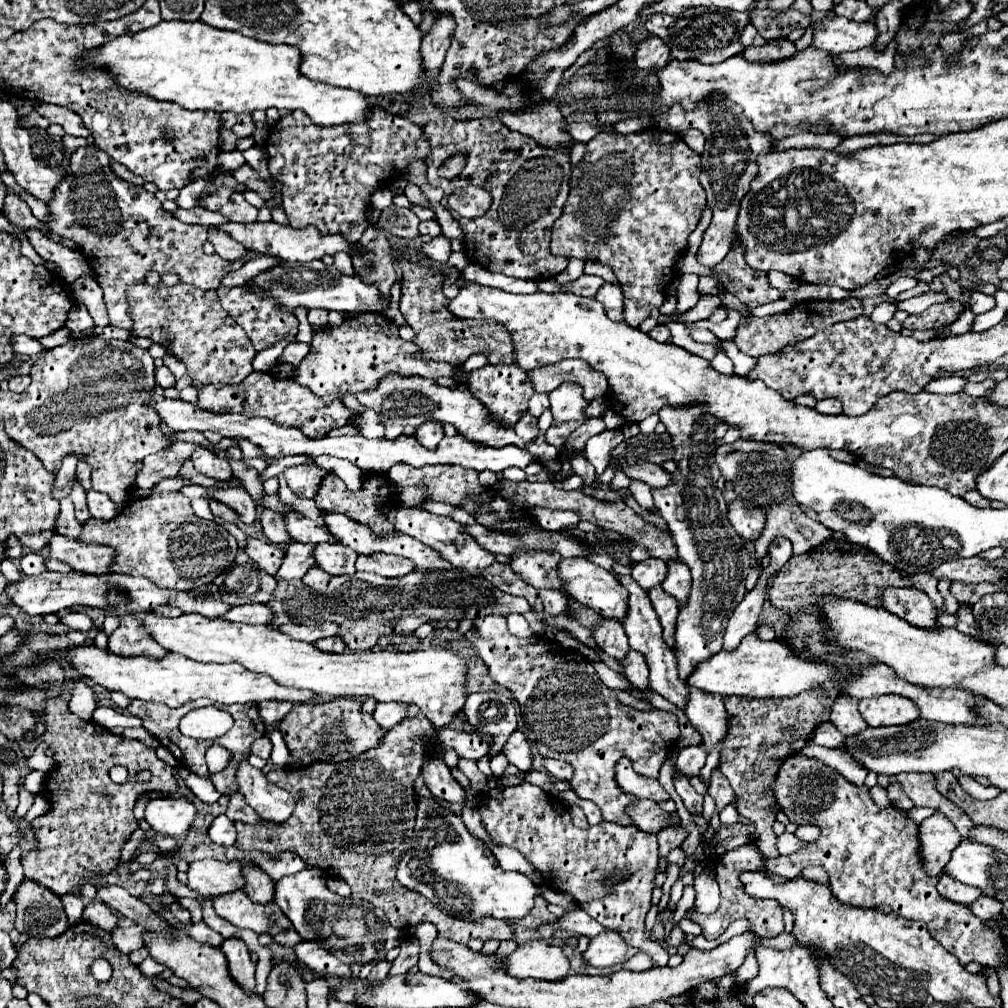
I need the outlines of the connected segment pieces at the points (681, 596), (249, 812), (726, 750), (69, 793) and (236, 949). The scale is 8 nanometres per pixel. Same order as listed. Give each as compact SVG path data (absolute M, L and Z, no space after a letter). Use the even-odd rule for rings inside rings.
M668 562L668 576L664 580L664 592L674 596L680 604L680 608L684 608L684 604L688 602L688 594L692 588L692 576L686 568L686 564L682 562Z
M238 792L230 796L226 816L230 820L234 820L234 822L244 822L244 824L260 824L260 822L264 822L252 808L248 808L248 804L244 804L244 796L240 796Z
M812 688L792 698L764 698L748 700L744 696L726 696L724 706L730 716L730 732L720 750L720 772L728 776L736 794L738 814L752 820L756 826L754 842L768 858L776 858L776 834L772 824L776 822L776 798L770 792L778 768L782 762L798 754L812 738L814 730L822 722L830 722L830 710L840 696L838 688Z
M48 700L46 706L46 736L48 746L56 750L54 758L58 760L58 768L48 774L44 784L52 808L46 816L32 822L38 850L26 854L22 866L26 878L62 896L76 890L88 874L108 874L118 864L122 846L138 828L132 814L138 796L154 790L170 796L178 784L172 768L142 742L116 736L94 722L82 722L62 700ZM116 764L126 764L130 772L126 784L114 784L110 780L108 770ZM140 770L150 770L152 778L138 782L136 772Z
M230 938L230 940L224 940L220 948L228 958L230 978L246 992L254 992L256 964L250 960L250 950L246 948L246 944L238 938Z

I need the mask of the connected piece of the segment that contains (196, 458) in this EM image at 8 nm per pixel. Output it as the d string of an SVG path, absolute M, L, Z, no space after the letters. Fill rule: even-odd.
M196 448L190 458L198 472L202 472L214 480L228 480L232 474L230 462L226 458L218 458L216 454L212 454L206 448Z

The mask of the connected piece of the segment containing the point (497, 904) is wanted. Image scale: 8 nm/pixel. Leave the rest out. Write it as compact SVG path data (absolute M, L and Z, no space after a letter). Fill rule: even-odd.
M418 800L414 848L410 848L400 866L398 882L420 892L442 912L460 920L478 920L484 916L518 920L530 914L538 886L520 872L504 872L482 840L474 838L460 816L444 810L436 800Z

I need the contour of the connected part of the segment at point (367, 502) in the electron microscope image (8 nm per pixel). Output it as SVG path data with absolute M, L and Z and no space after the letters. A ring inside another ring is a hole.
M328 474L314 498L316 506L320 510L326 512L340 512L360 524L366 524L370 528L376 528L376 532L392 532L392 524L388 524L388 520L384 520L384 516L380 516L380 506L396 506L394 502L396 496L396 486L392 482L388 482L386 476L370 476L366 482L362 482L362 490L360 492L350 492L346 488L346 484L336 476L336 474Z

